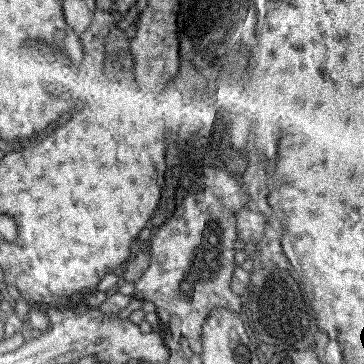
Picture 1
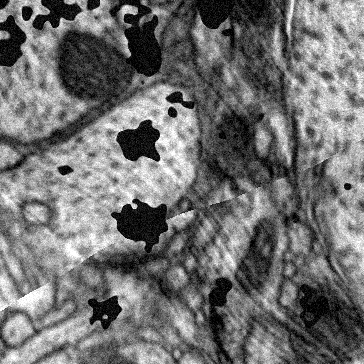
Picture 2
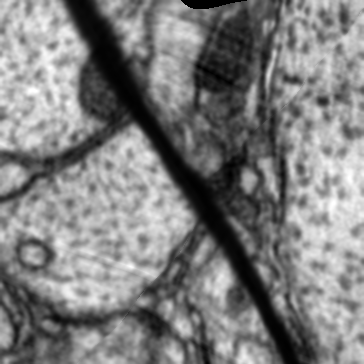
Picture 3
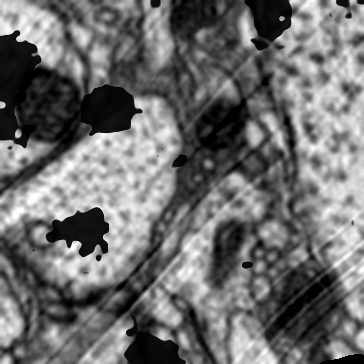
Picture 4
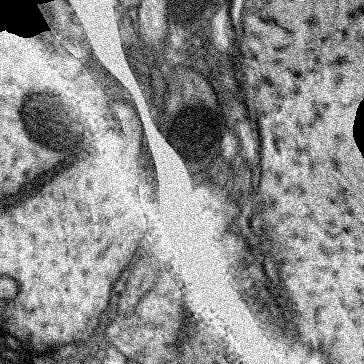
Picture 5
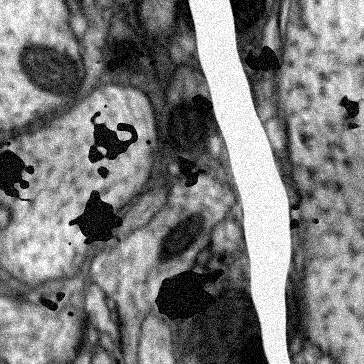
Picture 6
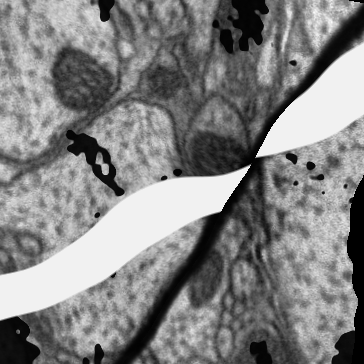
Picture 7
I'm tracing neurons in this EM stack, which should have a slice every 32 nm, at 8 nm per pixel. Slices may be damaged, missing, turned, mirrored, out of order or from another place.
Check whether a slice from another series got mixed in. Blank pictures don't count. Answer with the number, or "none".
none

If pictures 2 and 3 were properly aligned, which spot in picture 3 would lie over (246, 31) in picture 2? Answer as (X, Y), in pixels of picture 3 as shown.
(214, 97)

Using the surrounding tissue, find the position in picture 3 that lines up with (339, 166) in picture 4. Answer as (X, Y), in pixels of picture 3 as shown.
(324, 212)

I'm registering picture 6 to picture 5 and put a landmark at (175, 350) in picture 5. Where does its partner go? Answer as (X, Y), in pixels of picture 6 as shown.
(142, 287)

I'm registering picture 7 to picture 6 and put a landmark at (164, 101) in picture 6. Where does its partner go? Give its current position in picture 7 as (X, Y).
(190, 128)

